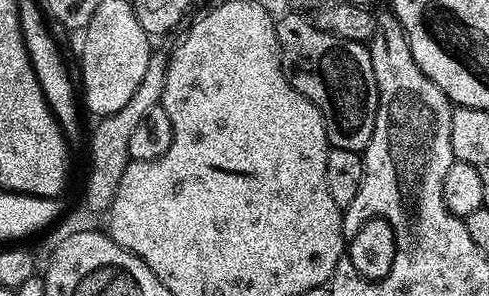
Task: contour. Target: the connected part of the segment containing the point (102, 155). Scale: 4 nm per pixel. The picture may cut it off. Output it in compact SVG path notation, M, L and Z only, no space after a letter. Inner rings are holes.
M160 50L153 51L153 54L150 56L150 61L146 66L145 75L142 76L142 83L138 84L137 91L130 97L129 103L127 103L125 107L120 108L117 113L103 115L97 121L99 123L93 130L91 138L90 136L88 138L88 146L90 142L90 162L88 164L88 178L84 190L86 204L92 211L100 212L100 214L105 213L112 202L114 192L117 191L122 174L131 161L129 156L131 133L135 131L136 125L139 125L139 121L146 116L146 113L150 112L151 108L158 106L163 101L167 71L167 55L164 52L160 53Z

